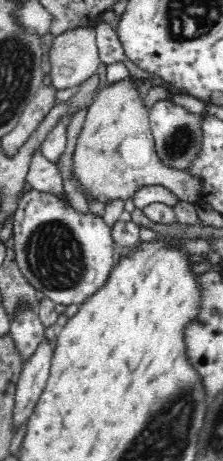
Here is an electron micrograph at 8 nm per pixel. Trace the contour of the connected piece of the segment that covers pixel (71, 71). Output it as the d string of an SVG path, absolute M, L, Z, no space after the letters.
M78 27L56 35L50 56L51 84L58 90L77 88L100 66L100 51L95 27Z

